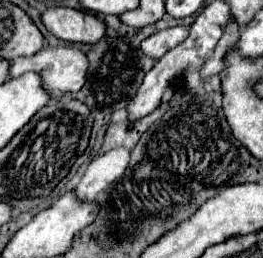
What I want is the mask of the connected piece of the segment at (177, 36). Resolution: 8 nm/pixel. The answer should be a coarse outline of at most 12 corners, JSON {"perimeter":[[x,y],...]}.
{"perimeter":[[170,27],[142,41],[142,51],[160,59],[188,37],[186,27]]}

